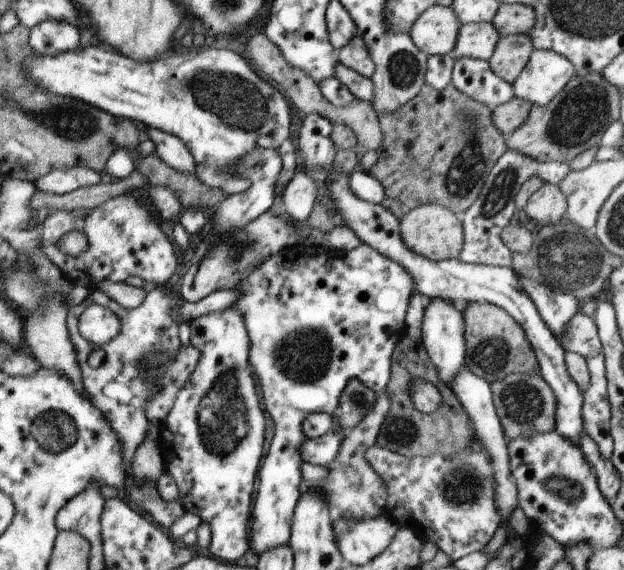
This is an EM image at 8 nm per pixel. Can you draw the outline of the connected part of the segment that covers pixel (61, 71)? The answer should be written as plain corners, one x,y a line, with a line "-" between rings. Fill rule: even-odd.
91,46
54,57
33,54
26,60
24,67
31,83
35,82
47,91
85,100
115,116
127,116
131,120
139,120
148,128
157,127
180,136
198,164
195,174
208,187
222,190
227,196
249,191
252,182
246,177
231,177
226,168
242,163
245,156
261,146
265,149
283,148
283,182
291,180
296,174
299,164
295,146
291,144
292,116
287,102
289,99
251,68
251,62
245,54
239,55
227,48
203,48
199,52
171,54
169,58
141,64
125,58
123,54
107,50
105,46

